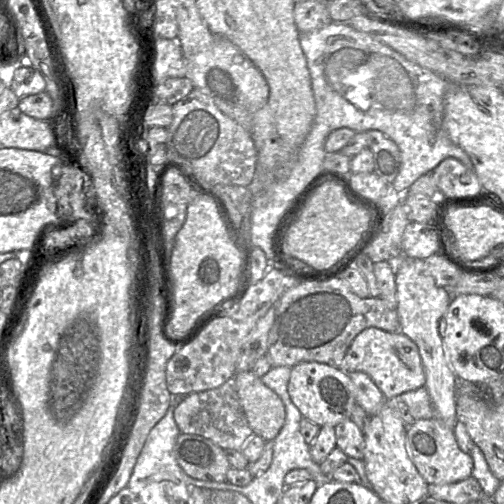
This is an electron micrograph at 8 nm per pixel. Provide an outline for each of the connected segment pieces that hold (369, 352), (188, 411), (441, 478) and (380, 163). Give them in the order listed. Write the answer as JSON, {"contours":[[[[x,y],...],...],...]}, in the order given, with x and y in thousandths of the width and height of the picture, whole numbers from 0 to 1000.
{"contours":[[[[732,649],[716,657],[698,677],[677,732],[687,740],[722,738],[774,794],[804,778],[841,768],[845,748],[827,685],[796,659],[768,659],[752,651]]],[[[466,750],[437,768],[369,784],[345,813],[345,833],[357,859],[401,865],[442,891],[478,893],[504,861],[478,806]]],[[[867,827],[831,831],[808,847],[806,881],[813,909],[847,960],[895,960],[937,942],[938,911],[909,885],[897,847]]],[[[750,258],[726,260],[732,274],[730,294],[740,304],[744,343],[766,363],[778,363],[796,331],[796,306],[788,286]]]]}

